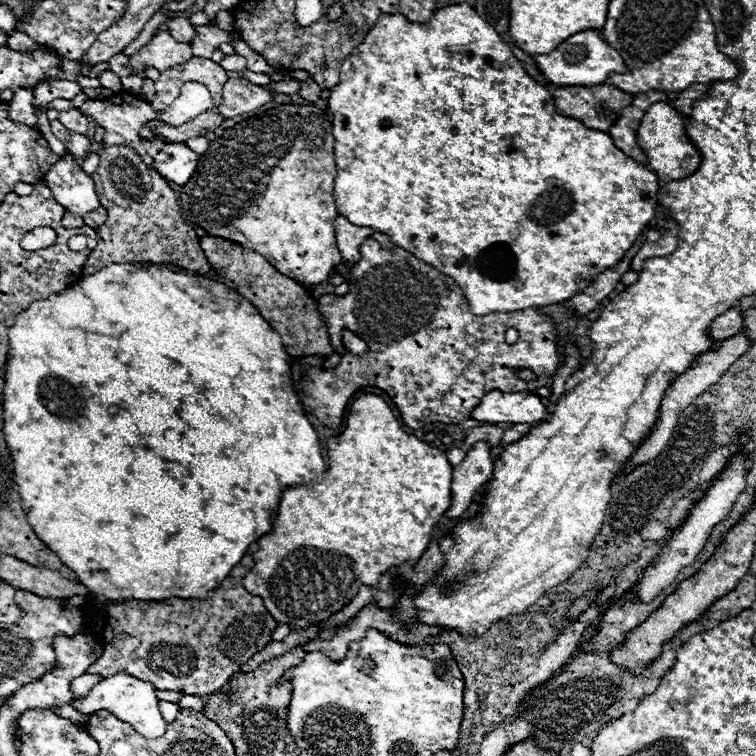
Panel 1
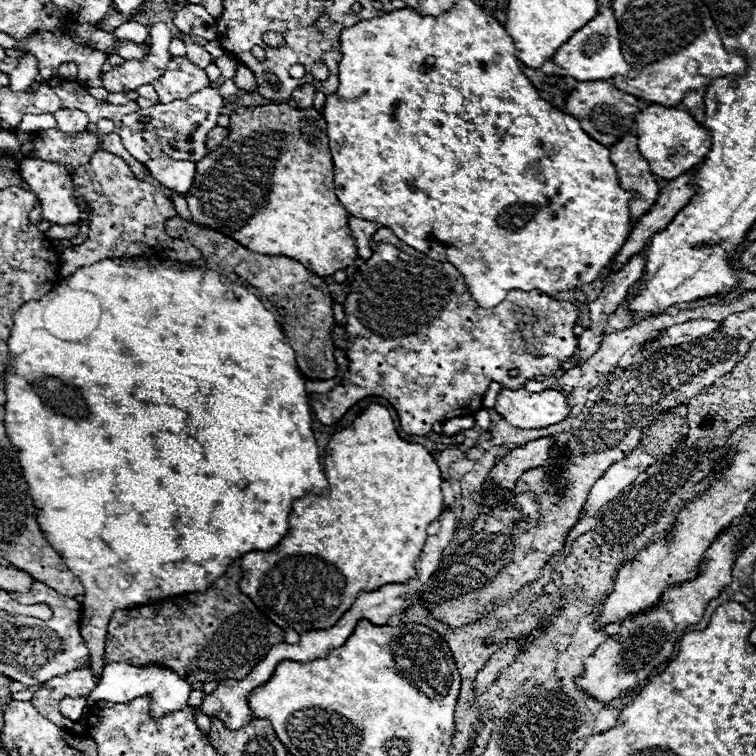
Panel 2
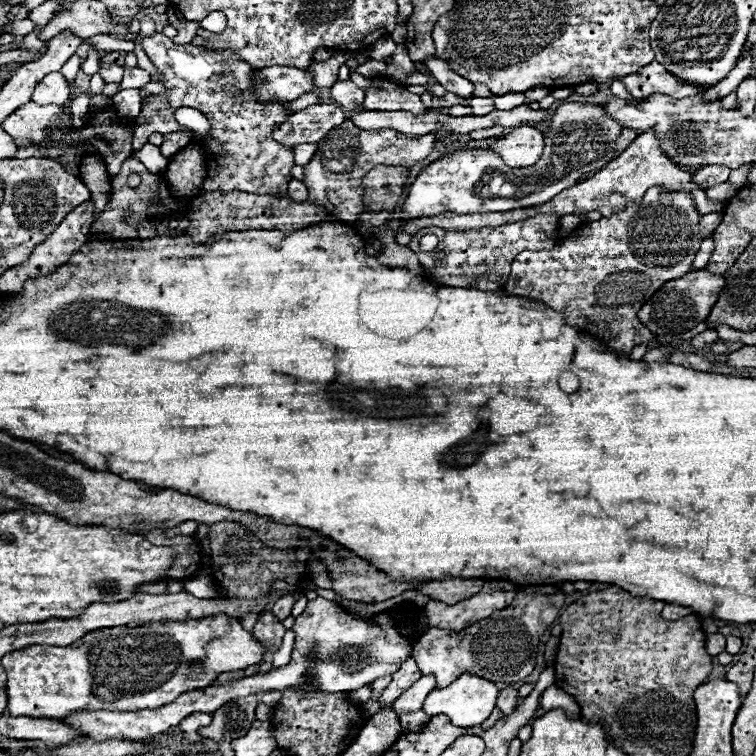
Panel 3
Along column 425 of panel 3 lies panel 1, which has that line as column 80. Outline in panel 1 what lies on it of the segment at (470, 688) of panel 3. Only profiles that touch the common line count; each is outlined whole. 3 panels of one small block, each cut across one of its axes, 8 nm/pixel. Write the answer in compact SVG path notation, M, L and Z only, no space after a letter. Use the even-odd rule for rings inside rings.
M118 672L118 674L110 676L110 678L100 680L84 700L72 702L72 706L76 706L76 710L80 710L84 714L94 714L96 710L108 710L116 718L132 724L132 728L136 728L136 732L140 732L142 736L160 738L166 732L166 722L164 722L164 718L160 714L160 708L158 708L160 700L158 700L156 692L158 690L150 682L128 676L126 672Z

